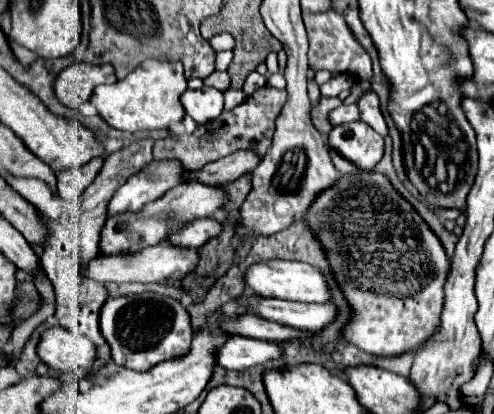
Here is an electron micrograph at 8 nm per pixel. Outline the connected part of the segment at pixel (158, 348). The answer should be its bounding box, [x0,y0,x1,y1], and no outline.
[101,292,193,372]

